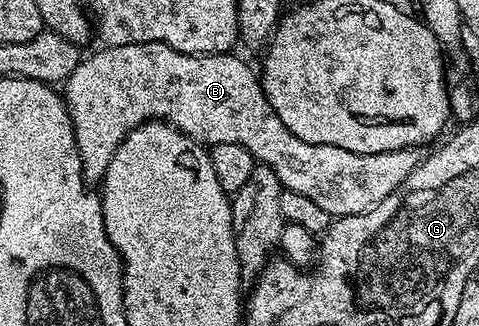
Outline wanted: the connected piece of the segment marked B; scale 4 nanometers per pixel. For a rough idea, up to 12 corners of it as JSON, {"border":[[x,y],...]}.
{"border":[[103,46],[63,84],[89,184],[134,128],[237,142],[356,216],[426,162],[301,142],[236,54]]}

